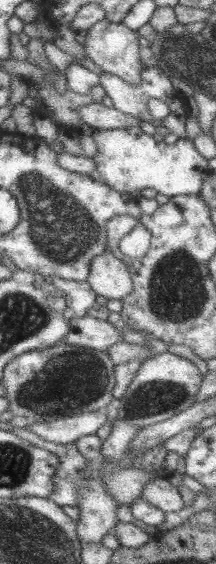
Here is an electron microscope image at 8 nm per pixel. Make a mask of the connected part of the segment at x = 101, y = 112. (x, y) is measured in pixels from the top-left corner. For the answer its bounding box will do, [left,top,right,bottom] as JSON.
[78,102,142,130]

